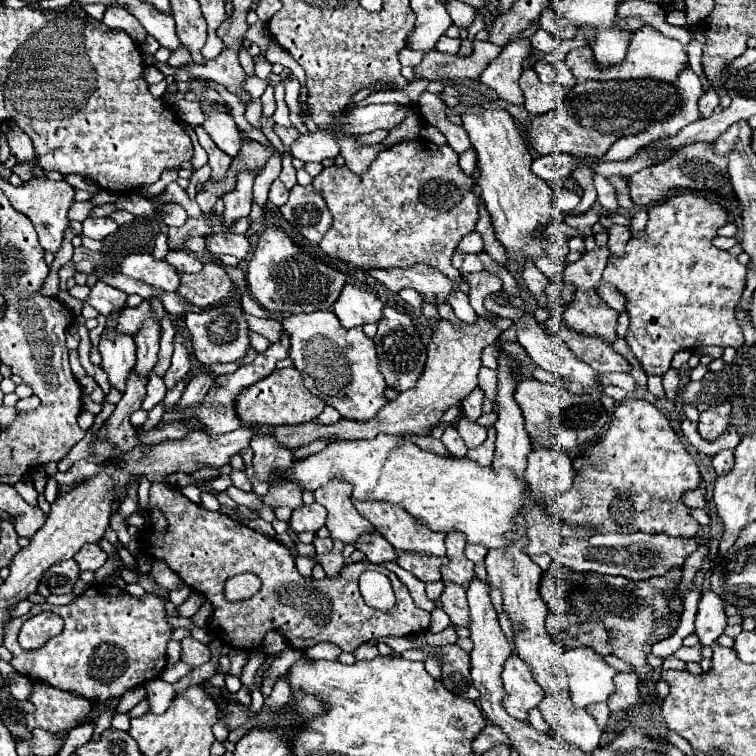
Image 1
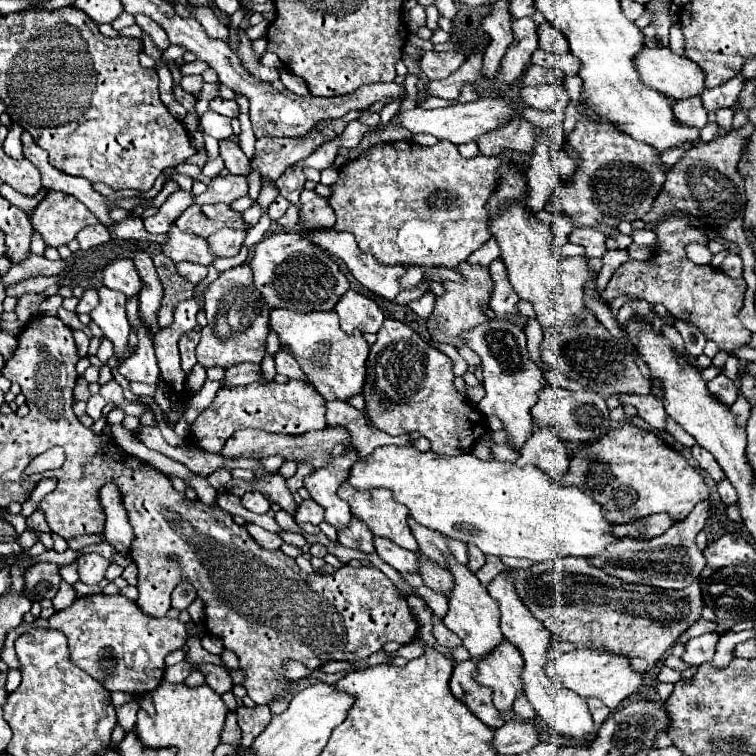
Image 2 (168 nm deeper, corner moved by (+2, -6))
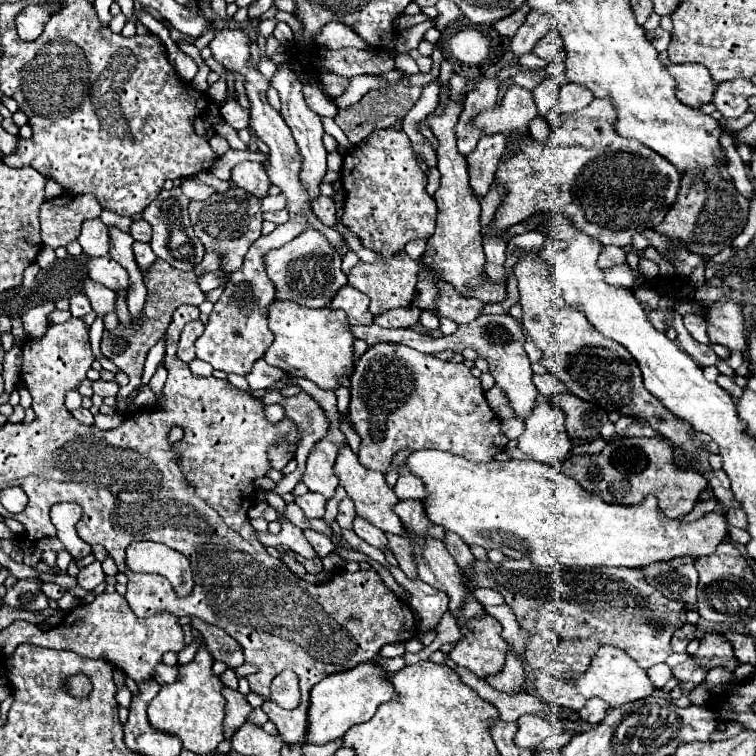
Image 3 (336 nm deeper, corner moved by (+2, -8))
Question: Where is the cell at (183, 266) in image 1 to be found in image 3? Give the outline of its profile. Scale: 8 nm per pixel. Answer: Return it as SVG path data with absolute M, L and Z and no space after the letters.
M212 271L212 273L208 273L208 275L200 275L200 277L198 277L198 285L200 285L200 289L202 289L204 293L216 289L220 283L226 283L226 279L222 277L220 271Z

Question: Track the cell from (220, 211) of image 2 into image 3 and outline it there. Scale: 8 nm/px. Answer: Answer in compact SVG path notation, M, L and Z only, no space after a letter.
M230 187L222 195L214 193L206 201L192 201L188 205L188 215L192 221L194 233L204 243L206 251L216 251L226 257L226 265L222 267L228 271L236 271L242 267L242 259L248 247L260 237L260 227L262 227L260 199L238 187Z

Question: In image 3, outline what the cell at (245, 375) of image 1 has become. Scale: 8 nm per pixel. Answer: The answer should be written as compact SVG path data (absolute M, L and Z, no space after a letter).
M94 381L94 393L96 395L100 395L102 399L106 399L106 397L116 397L116 393L118 393L118 389L120 389L120 385L116 383L116 381Z

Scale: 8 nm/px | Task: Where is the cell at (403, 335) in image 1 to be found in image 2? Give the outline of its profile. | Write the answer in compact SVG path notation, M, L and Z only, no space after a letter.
M386 319L382 329L378 331L378 341L370 347L370 355L366 359L366 381L362 387L362 397L366 401L366 417L376 429L388 435L406 435L406 433L418 431L430 441L432 451L440 455L456 457L456 455L470 453L476 441L488 431L488 421L486 421L486 415L480 413L454 387L452 367L454 367L452 359L440 353L438 349L430 347L414 329L410 329L408 325L396 319Z

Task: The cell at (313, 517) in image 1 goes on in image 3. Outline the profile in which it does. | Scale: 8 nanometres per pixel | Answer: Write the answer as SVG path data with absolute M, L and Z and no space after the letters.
M306 493L304 497L296 497L296 505L306 513L310 519L322 519L326 499L318 493Z

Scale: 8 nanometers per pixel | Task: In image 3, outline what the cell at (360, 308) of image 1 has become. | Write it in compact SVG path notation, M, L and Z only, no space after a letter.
M344 285L338 291L338 295L334 297L334 303L330 303L330 307L346 311L348 321L352 325L372 325L374 323L374 315L370 315L370 311L368 311L368 297L350 285Z

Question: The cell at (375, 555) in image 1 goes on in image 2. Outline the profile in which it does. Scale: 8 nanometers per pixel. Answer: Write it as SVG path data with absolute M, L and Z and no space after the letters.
M352 517L350 523L342 531L338 531L338 541L350 549L358 549L364 553L376 551L370 529L358 517Z

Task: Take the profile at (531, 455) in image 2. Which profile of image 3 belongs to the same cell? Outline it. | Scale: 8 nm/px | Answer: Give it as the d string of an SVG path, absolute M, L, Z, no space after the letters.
M540 397L524 425L526 429L518 437L518 447L532 461L556 465L568 459L572 443L564 429L564 413L550 399Z

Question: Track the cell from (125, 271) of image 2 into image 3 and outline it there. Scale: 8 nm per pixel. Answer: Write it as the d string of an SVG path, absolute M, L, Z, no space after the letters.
M110 255L106 257L92 257L88 263L88 275L96 283L110 287L112 291L126 291L128 289L128 273L122 265L118 265Z

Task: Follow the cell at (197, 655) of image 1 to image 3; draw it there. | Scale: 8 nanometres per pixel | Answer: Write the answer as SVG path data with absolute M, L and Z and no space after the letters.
M222 687L222 697L226 699L226 719L224 719L226 731L224 731L224 737L228 739L246 721L252 707L248 705L248 701L238 691L234 691L230 687Z

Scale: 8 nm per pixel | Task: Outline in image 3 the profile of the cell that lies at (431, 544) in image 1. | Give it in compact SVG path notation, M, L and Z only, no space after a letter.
M342 447L336 465L334 465L334 473L340 479L340 485L346 489L348 497L354 501L356 505L356 515L366 519L368 523L376 525L378 529L386 531L386 533L396 533L396 535L404 535L404 527L398 519L398 515L394 515L394 505L400 501L394 495L394 489L386 483L384 473L380 471L370 471L364 465L358 463L358 457L352 453L350 447Z

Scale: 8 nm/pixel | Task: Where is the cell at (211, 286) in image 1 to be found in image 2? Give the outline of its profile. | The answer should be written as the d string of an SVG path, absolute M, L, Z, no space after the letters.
M158 253L152 259L154 259L154 265L156 265L158 277L162 281L162 287L164 287L162 305L158 309L158 327L164 329L166 325L170 325L174 307L178 305L178 301L192 299L194 285L178 275L178 271L174 267L174 261L170 261L164 253Z

